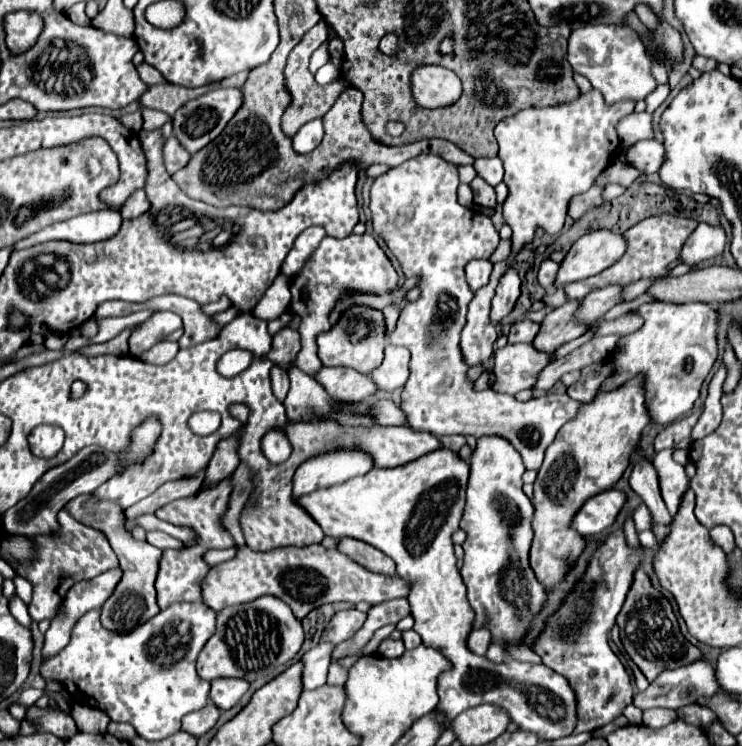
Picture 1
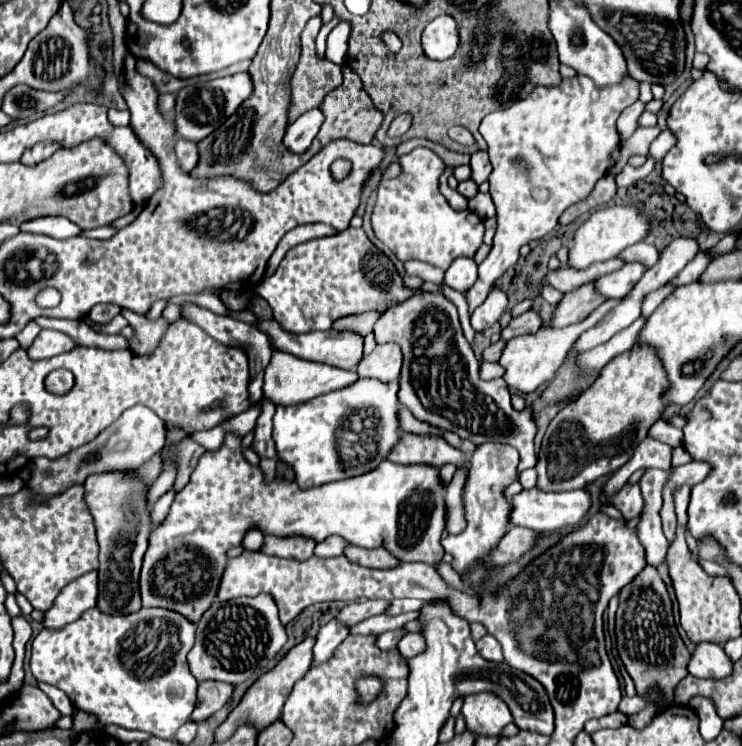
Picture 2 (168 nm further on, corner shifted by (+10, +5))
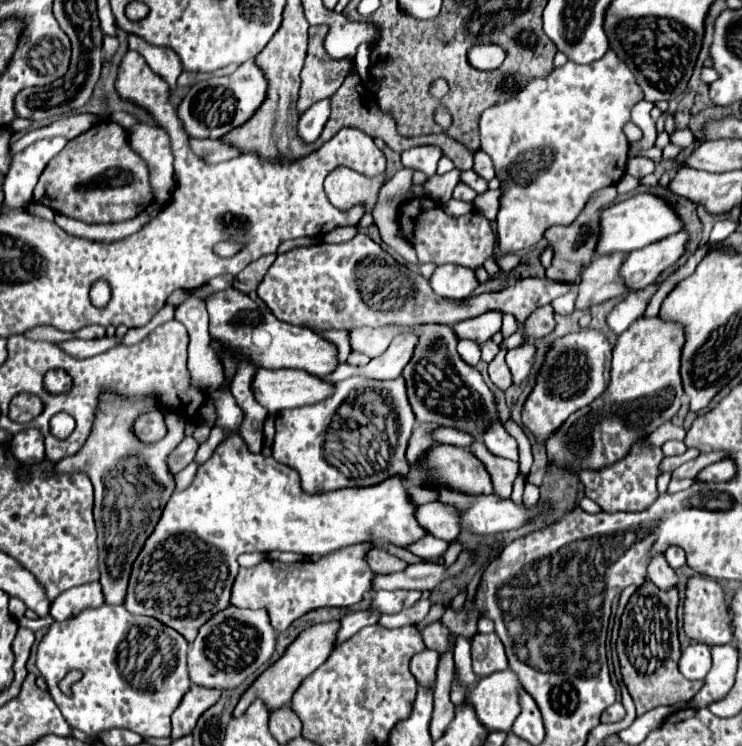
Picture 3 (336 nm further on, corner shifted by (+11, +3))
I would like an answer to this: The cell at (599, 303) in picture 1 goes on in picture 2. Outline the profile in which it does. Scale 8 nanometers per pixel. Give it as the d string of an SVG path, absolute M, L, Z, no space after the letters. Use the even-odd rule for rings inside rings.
M629 262L621 270L601 276L595 282L595 292L605 298L625 298L631 292L631 288L637 284L637 280L643 276L645 270L647 266L639 262Z

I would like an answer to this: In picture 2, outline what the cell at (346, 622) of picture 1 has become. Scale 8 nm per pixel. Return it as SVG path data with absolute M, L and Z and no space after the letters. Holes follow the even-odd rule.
M367 600L367 602L349 602L347 606L341 608L341 612L337 614L335 620L339 620L345 626L355 626L357 622L369 618L369 616L377 616L383 614L383 610L389 606L389 602L381 602L381 600Z

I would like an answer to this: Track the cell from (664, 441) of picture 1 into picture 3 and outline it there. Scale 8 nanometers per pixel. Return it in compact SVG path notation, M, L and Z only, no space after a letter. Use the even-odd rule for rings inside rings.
M670 440L670 442L666 442L666 444L662 446L662 450L664 450L664 454L666 454L666 456L680 456L680 454L684 454L688 448L686 448L686 444L684 444L684 442Z

